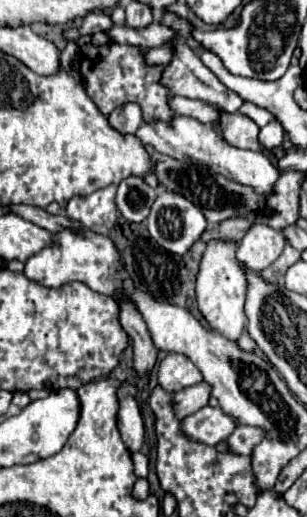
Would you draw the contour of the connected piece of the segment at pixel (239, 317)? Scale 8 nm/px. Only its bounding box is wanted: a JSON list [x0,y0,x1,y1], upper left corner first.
[197,240,247,342]

